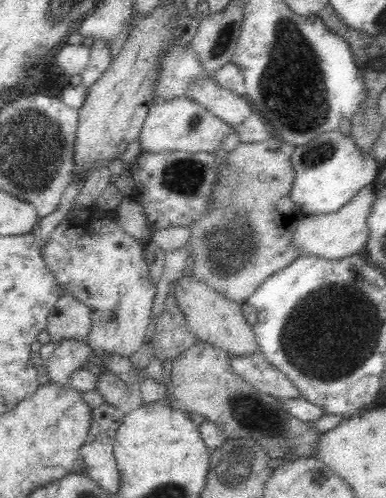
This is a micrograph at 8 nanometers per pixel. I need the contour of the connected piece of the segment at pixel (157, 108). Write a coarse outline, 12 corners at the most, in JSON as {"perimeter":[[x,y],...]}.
{"perimeter":[[190,98],[155,103],[144,153],[212,153],[233,133]]}

